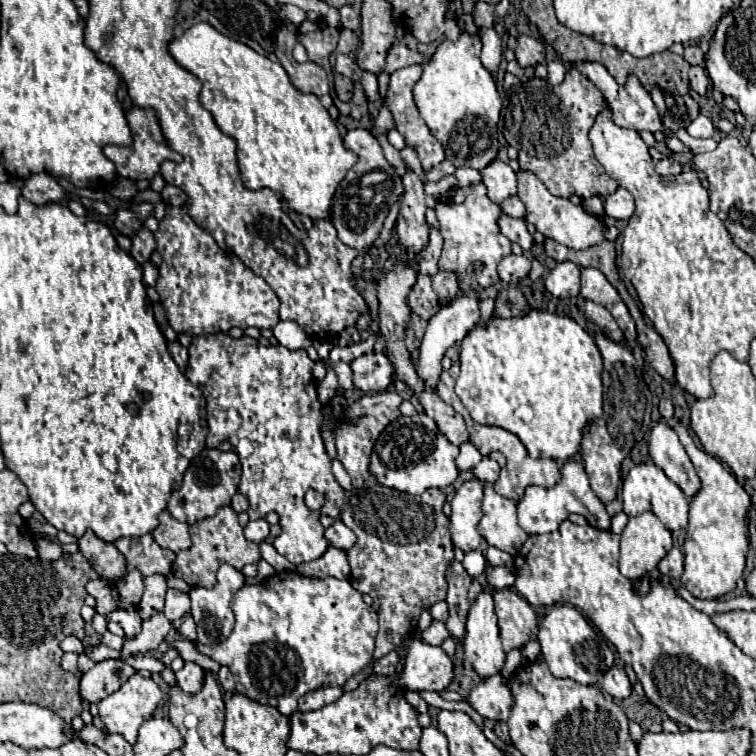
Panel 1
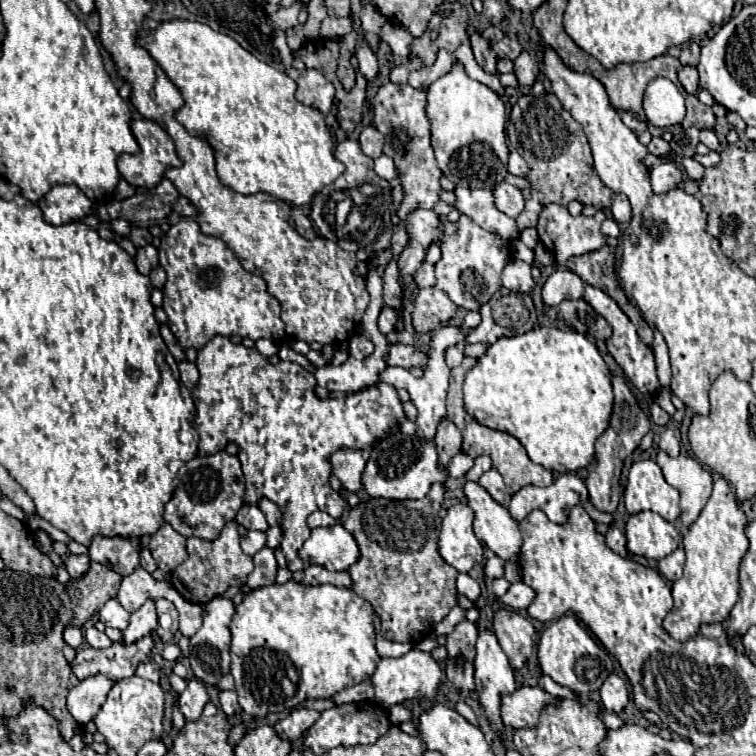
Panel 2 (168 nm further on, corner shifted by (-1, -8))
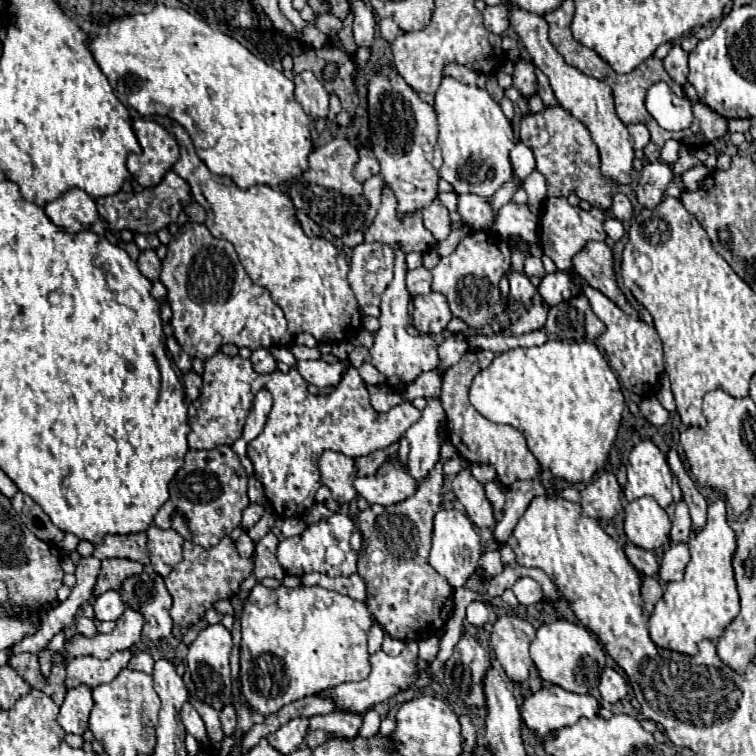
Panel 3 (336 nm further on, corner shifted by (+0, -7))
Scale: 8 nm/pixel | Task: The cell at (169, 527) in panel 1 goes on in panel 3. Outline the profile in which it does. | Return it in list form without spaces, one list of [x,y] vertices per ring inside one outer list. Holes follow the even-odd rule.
[[[155,525],[147,529],[147,537],[149,537],[147,541],[149,561],[153,563],[153,569],[161,577],[167,577],[173,565],[177,565],[183,559],[181,555],[183,537],[173,529],[159,529]]]

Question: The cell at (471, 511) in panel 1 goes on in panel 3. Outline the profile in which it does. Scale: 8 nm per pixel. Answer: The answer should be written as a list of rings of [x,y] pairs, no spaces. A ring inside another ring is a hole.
[[[441,509],[433,521],[433,547],[429,553],[429,565],[439,575],[443,575],[453,589],[459,589],[477,569],[479,557],[481,557],[481,543],[469,517],[457,509]]]

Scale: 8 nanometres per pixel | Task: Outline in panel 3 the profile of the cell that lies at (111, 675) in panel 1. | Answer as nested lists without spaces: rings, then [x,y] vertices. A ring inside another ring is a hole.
[[[79,685],[75,689],[71,689],[61,705],[57,723],[61,725],[61,729],[65,733],[75,733],[75,735],[83,735],[87,731],[87,721],[89,721],[89,713],[93,707],[93,699],[91,699],[91,687],[87,685]]]

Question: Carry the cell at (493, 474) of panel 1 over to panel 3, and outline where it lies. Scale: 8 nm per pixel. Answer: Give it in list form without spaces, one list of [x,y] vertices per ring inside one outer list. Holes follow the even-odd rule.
[[[491,481],[485,485],[485,493],[487,493],[487,499],[491,501],[493,505],[493,511],[495,511],[495,519],[499,521],[501,519],[501,513],[503,513],[503,505],[505,505],[505,493],[501,489],[499,483]]]

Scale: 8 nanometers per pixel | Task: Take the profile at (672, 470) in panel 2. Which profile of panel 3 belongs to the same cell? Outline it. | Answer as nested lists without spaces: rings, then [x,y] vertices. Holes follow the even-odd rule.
[[[685,501],[677,503],[675,507],[675,515],[673,515],[673,529],[671,529],[671,539],[675,543],[685,543],[691,535],[691,517],[689,517],[689,509],[685,505]]]

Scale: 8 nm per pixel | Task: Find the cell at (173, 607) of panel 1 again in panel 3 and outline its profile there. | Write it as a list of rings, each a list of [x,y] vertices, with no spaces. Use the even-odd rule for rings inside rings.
[[[143,571],[125,579],[119,589],[121,601],[133,611],[143,615],[143,635],[151,641],[171,635],[173,619],[169,617],[171,595],[163,583],[163,577],[155,571]]]

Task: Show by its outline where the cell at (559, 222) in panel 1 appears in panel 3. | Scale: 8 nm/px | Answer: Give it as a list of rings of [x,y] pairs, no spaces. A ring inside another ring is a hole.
[[[549,197],[545,203],[545,211],[541,215],[539,245],[541,245],[543,253],[549,255],[561,271],[571,271],[573,255],[579,253],[587,241],[605,241],[607,239],[607,235],[603,231],[603,221],[605,221],[605,215],[601,209],[591,207],[589,211],[583,211],[581,207],[569,205],[567,197]]]

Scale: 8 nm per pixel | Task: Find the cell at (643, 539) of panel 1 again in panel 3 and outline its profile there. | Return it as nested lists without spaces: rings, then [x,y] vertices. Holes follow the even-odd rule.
[[[653,497],[629,501],[625,507],[625,535],[627,539],[647,551],[657,551],[669,543],[671,521],[663,507]]]

